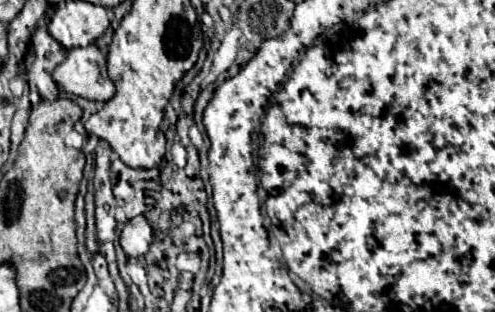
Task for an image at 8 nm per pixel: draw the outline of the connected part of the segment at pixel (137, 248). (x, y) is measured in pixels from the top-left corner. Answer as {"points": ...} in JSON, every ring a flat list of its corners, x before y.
{"points":[[137,215,125,223,119,241,129,257,145,255,153,243,153,227,143,215]]}

